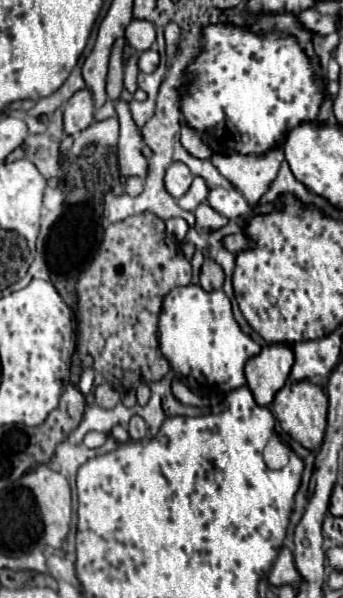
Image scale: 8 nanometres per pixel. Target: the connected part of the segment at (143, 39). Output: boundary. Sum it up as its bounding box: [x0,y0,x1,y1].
[125,19,155,53]

